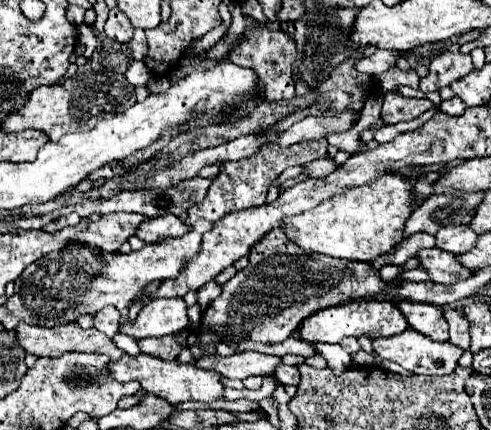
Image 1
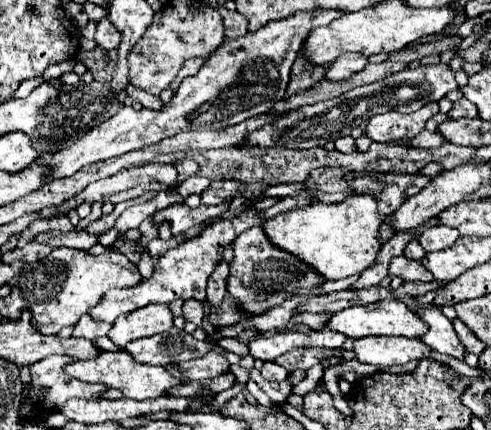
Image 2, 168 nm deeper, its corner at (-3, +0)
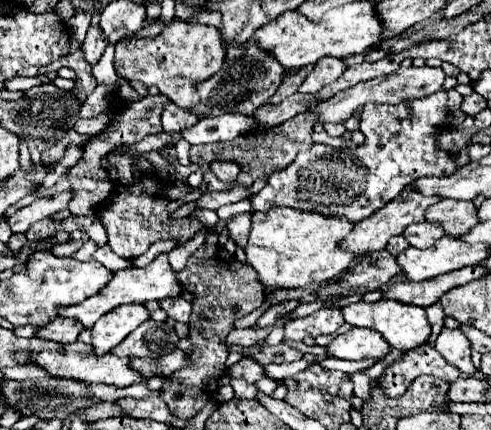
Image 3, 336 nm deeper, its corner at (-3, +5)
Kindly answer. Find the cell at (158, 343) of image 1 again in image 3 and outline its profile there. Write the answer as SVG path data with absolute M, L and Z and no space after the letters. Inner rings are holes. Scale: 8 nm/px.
M147 321L139 325L113 353L119 357L161 357L175 351L179 337L167 321Z

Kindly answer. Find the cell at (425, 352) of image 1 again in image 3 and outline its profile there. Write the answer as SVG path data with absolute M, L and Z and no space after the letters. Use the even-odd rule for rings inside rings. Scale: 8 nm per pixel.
M351 327L345 333L339 333L333 343L327 345L331 357L361 361L361 359L383 359L391 353L389 343L381 333L365 327Z

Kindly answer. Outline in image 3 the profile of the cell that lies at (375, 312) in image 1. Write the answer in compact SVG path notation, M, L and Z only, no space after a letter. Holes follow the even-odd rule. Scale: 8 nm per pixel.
M381 299L377 303L361 301L361 303L353 303L353 305L345 305L341 309L341 313L343 313L345 321L355 327L367 327L367 329L379 331L387 339L387 343L395 349L415 349L415 347L423 345L431 333L423 307L407 305L407 303L391 301L391 299Z

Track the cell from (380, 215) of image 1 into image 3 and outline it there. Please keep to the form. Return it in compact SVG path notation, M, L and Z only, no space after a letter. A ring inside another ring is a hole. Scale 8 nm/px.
M291 207L255 211L245 255L263 285L281 289L307 287L311 283L333 279L351 267L355 255L341 249L339 245L341 239L345 239L351 231L353 223L337 215L321 215L315 211L301 211Z

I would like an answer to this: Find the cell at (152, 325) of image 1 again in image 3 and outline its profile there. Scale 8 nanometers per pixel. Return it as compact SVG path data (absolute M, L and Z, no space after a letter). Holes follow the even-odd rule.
M129 303L113 309L113 313L101 317L101 321L97 321L97 325L91 329L91 345L95 353L109 353L145 321L149 321L149 311L143 303Z

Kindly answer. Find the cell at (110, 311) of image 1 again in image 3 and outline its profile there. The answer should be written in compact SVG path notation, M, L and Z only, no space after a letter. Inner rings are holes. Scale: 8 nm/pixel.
M57 317L53 323L45 325L39 329L39 337L43 339L51 339L57 343L73 343L77 341L77 335L83 331L85 327L71 317Z

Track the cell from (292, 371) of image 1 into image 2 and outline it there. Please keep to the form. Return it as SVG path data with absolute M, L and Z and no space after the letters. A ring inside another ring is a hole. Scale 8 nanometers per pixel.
M265 362L259 372L267 380L287 380L287 376L289 376L289 372L283 366L275 364L275 362Z

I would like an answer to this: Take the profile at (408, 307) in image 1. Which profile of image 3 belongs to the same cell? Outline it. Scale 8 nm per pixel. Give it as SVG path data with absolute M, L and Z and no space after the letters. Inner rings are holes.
M443 327L435 341L435 349L445 357L447 363L461 369L461 373L467 373L467 375L475 373L475 367L471 363L469 339L459 329Z

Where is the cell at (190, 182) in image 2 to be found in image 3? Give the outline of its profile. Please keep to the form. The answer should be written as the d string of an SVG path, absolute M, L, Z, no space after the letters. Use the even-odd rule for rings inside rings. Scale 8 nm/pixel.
M213 161L213 163L209 165L209 171L211 171L213 175L217 175L217 179L223 181L223 183L235 181L235 179L237 179L237 173L239 173L237 165L233 165L231 161Z

